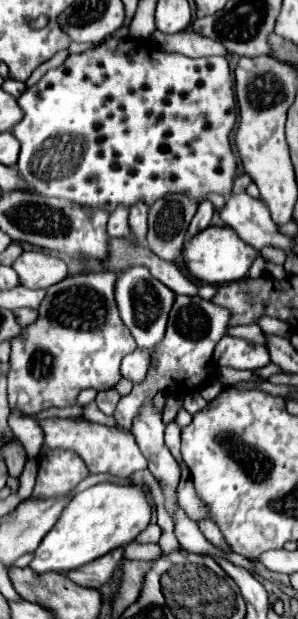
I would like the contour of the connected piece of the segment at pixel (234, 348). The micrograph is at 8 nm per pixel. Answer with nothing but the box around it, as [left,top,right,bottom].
[214,335,270,369]

